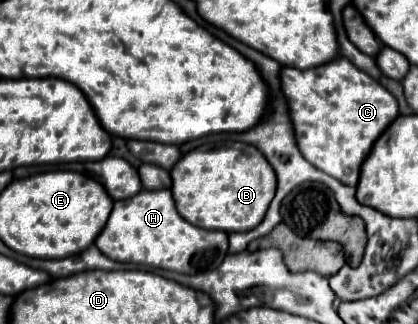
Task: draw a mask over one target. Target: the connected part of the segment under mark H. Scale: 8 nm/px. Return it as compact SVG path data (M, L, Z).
M140 190L128 200L114 202L110 220L96 238L96 246L104 256L116 262L146 264L182 274L196 274L218 268L222 264L224 256L228 254L228 234L220 230L194 228L188 224L176 212L170 190Z

